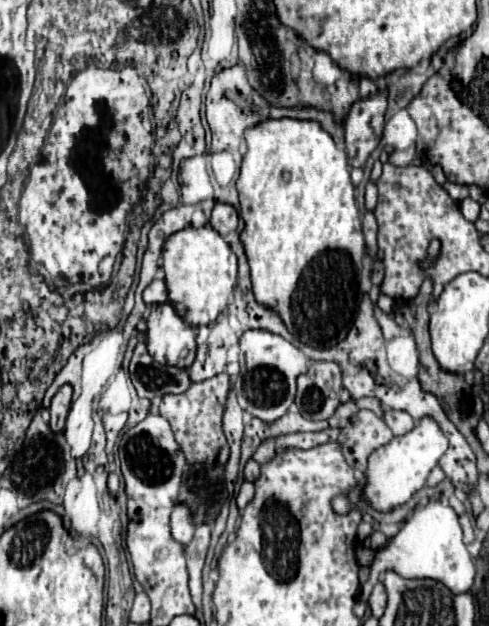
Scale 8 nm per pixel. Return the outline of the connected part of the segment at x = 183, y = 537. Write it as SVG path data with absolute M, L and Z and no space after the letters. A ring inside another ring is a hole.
M178 504L172 510L170 516L170 534L176 542L180 544L188 544L190 538L194 536L194 522L192 522L192 512L188 510L186 504Z

